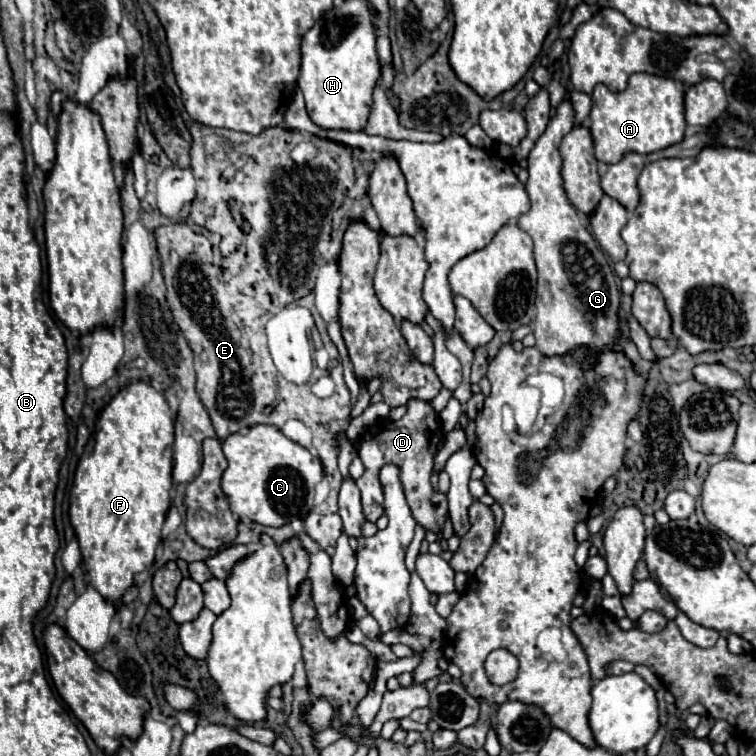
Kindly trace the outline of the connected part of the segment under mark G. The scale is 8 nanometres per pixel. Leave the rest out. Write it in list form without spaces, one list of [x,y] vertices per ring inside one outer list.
[[[565,94],[563,102],[557,106],[555,116],[551,118],[547,130],[539,136],[535,142],[531,154],[529,154],[529,180],[525,184],[527,194],[531,198],[531,210],[521,214],[517,218],[517,226],[525,230],[535,244],[535,262],[539,270],[539,280],[537,280],[537,318],[533,322],[533,334],[537,338],[537,350],[545,356],[565,356],[573,354],[577,348],[587,348],[589,356],[581,360],[583,370],[591,370],[597,364],[599,354],[603,352],[617,352],[621,350],[617,344],[617,338],[621,338],[621,328],[619,328],[619,304],[621,304],[621,290],[615,280],[615,272],[611,268],[609,258],[603,254],[603,250],[597,246],[595,238],[589,234],[589,230],[581,224],[577,210],[571,206],[571,202],[565,196],[563,182],[561,182],[561,156],[559,156],[559,144],[569,130],[575,126],[575,110],[571,106],[569,94]]]

